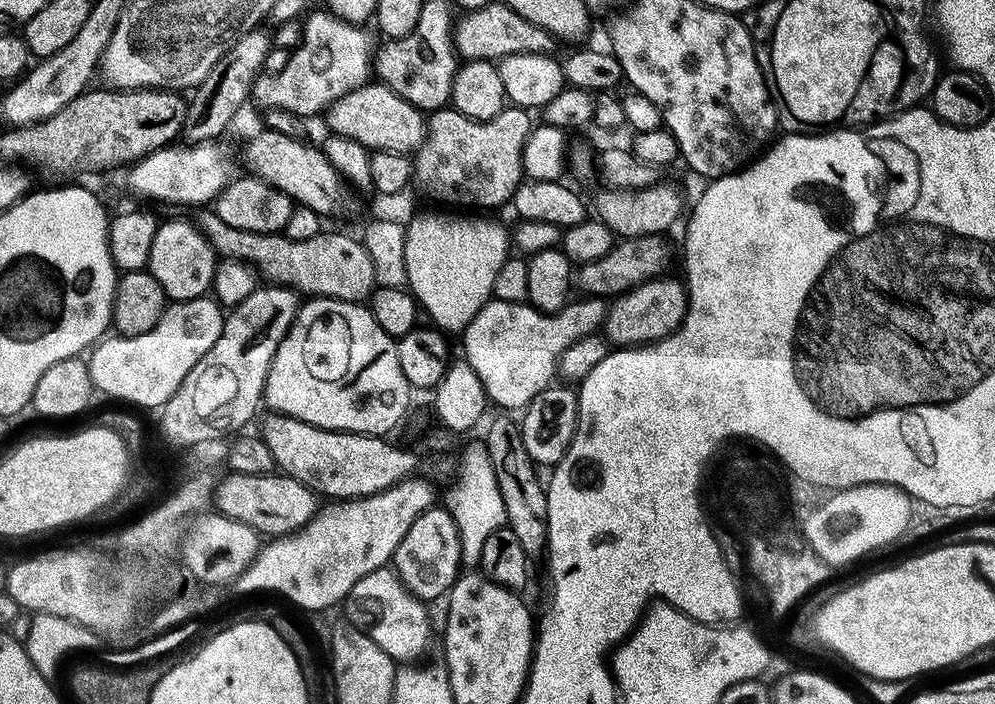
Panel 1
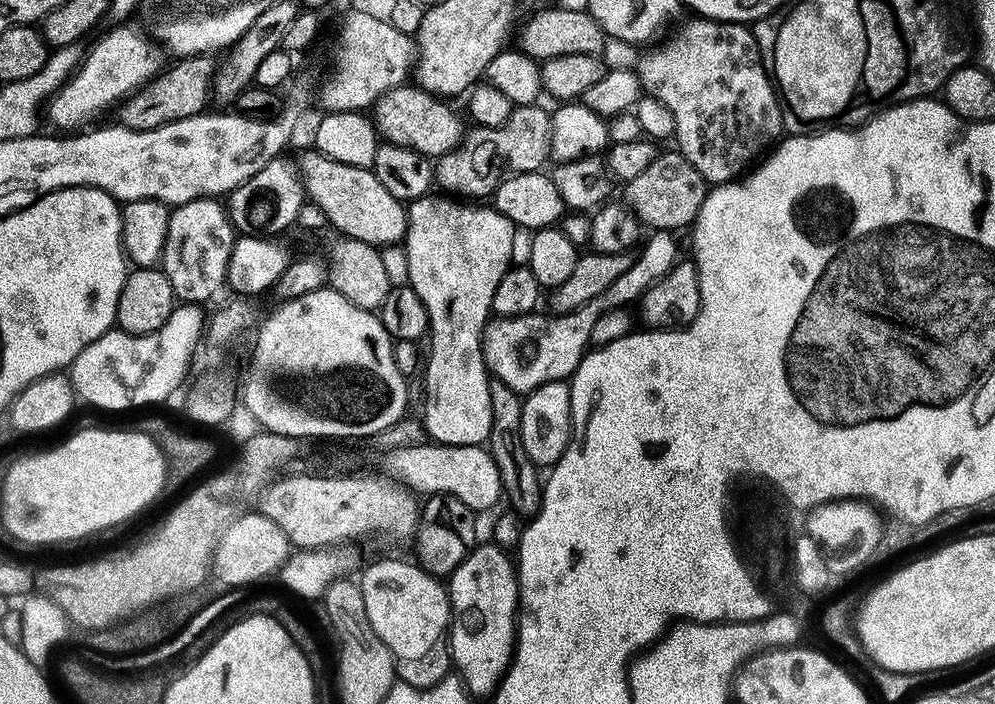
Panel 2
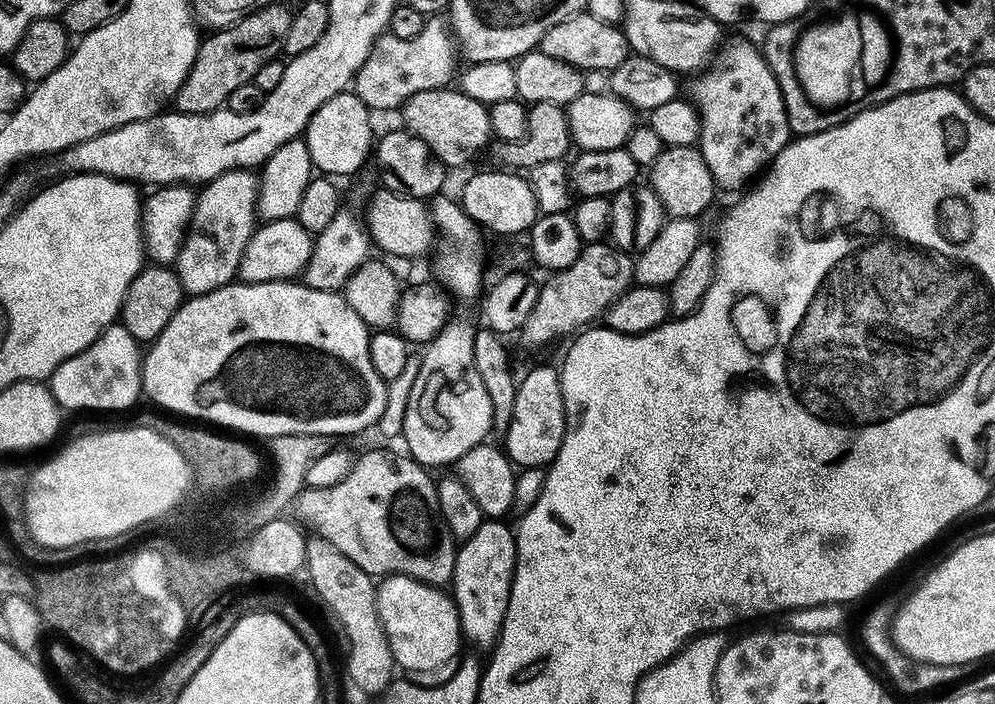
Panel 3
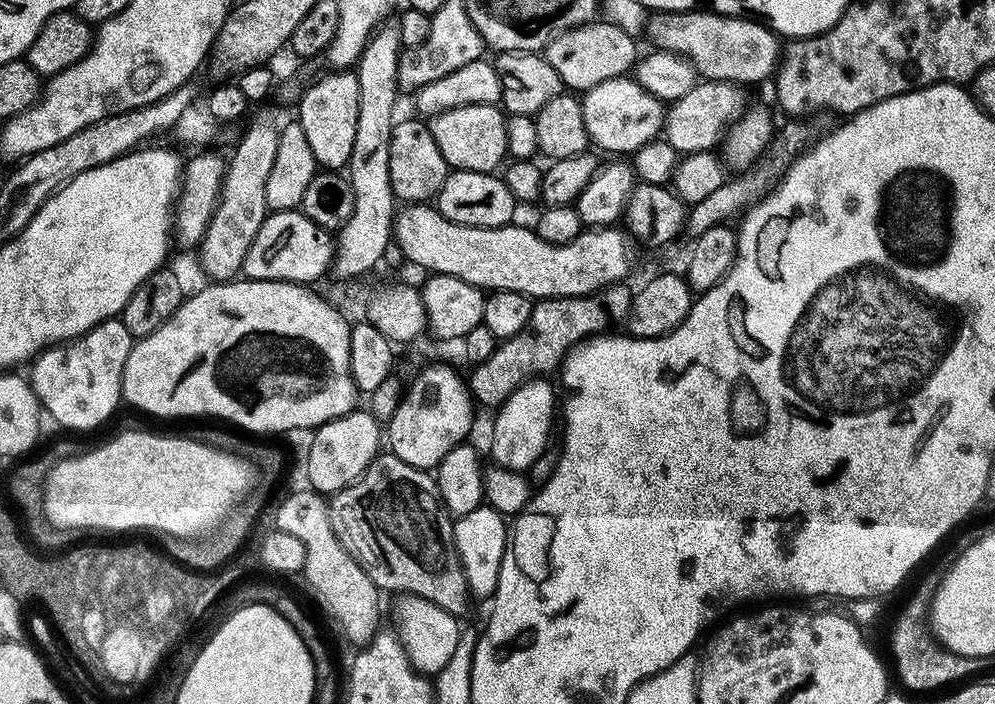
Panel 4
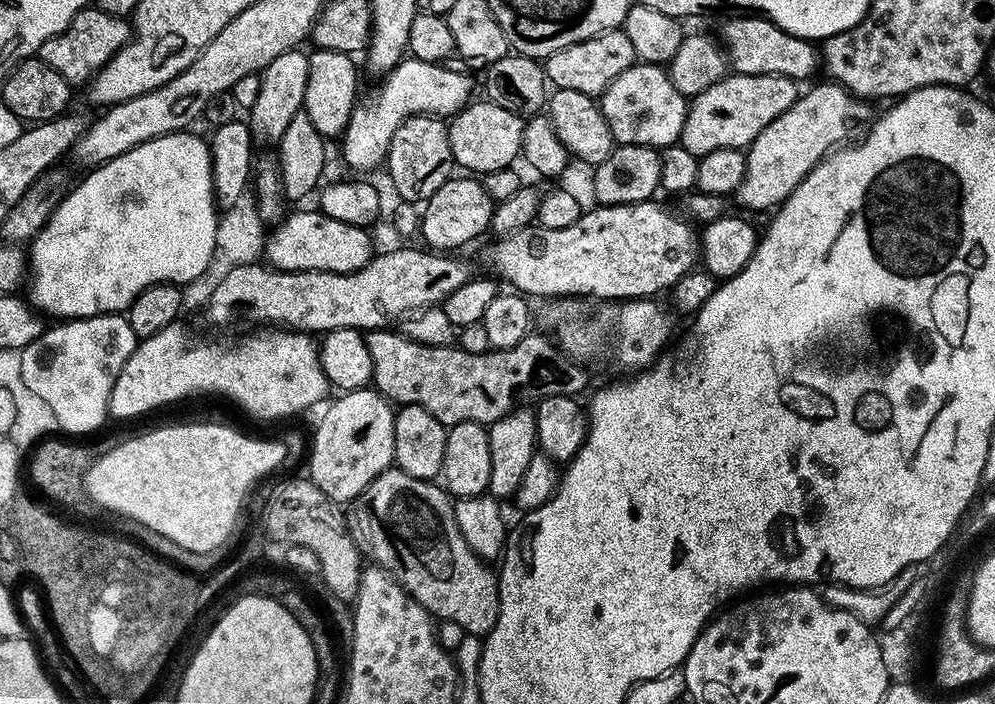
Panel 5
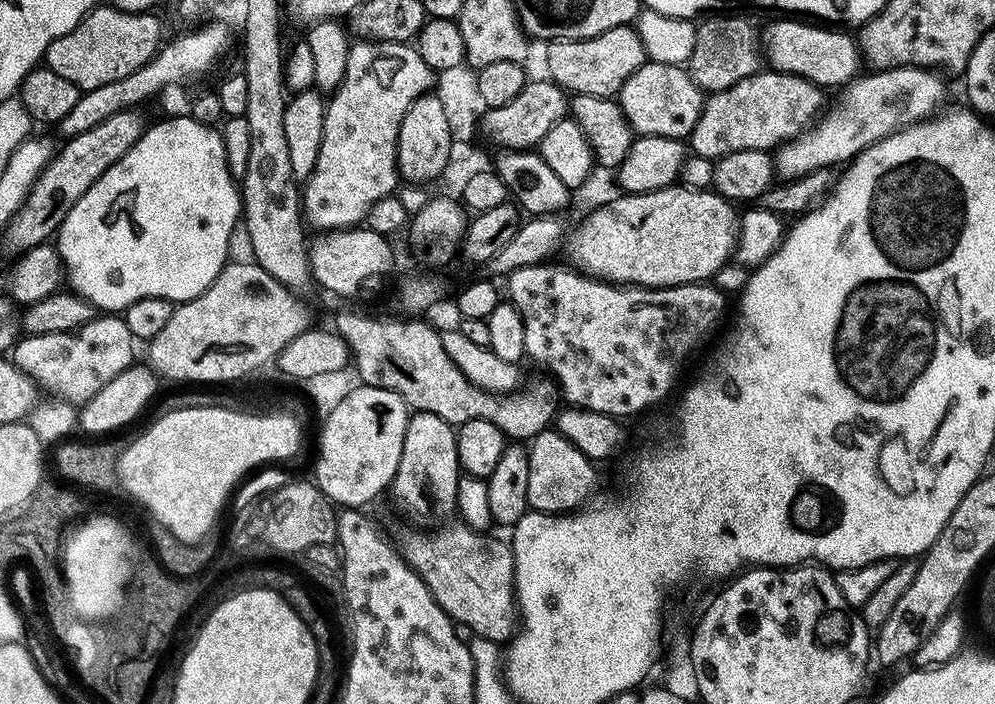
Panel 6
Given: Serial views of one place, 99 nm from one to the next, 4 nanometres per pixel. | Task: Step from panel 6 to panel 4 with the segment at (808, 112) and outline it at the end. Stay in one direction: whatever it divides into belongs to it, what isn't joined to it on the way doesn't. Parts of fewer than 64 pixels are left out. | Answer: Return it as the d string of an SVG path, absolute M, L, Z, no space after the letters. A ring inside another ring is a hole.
M704 80L696 83L694 90L689 90L682 94L682 98L667 105L662 129L663 139L674 146L677 154L713 151L721 143L728 125L744 115L744 92L741 85L727 80Z

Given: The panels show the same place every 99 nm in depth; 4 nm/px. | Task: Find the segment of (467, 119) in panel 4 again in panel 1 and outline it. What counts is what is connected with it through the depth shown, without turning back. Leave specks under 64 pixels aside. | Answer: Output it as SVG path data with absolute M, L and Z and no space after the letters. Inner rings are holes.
M383 82L363 84L358 90L338 98L326 110L327 116L329 133L357 140L372 152L415 153L426 131L425 113L406 102L406 98L398 98L398 94L394 94L394 90L390 90Z

